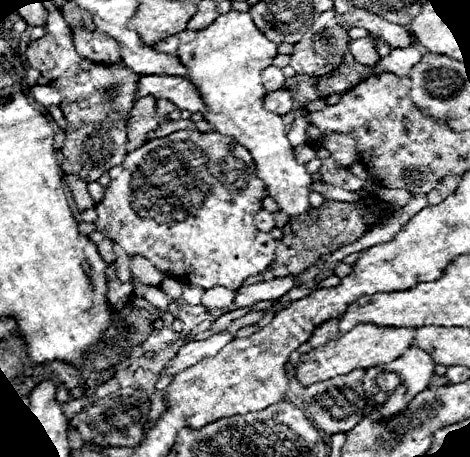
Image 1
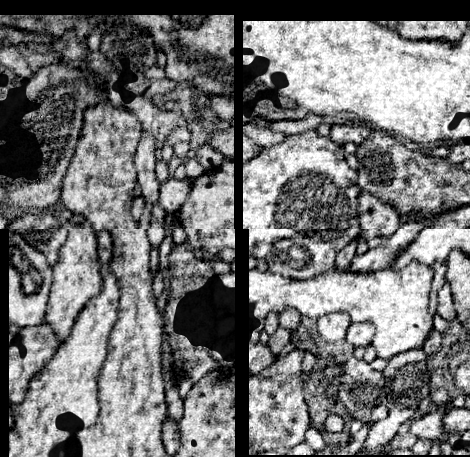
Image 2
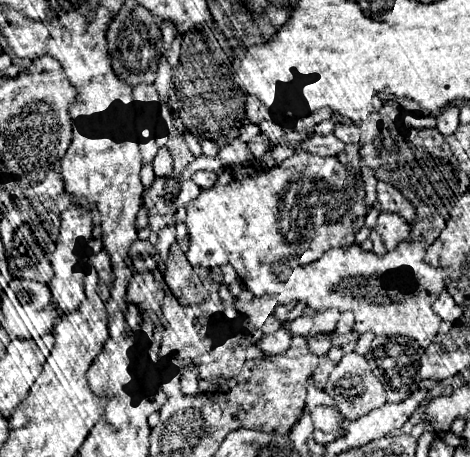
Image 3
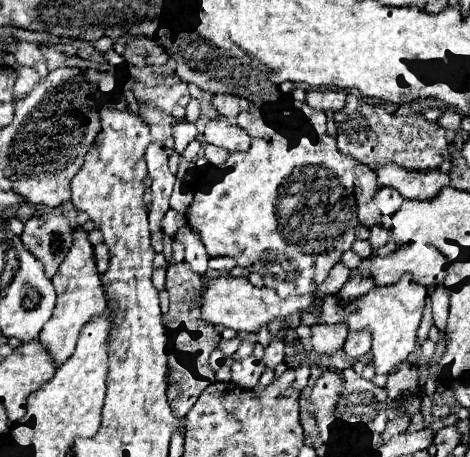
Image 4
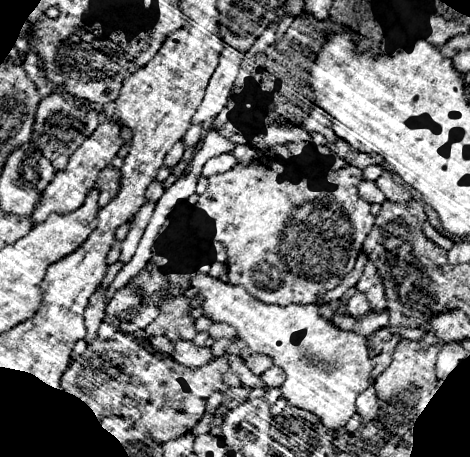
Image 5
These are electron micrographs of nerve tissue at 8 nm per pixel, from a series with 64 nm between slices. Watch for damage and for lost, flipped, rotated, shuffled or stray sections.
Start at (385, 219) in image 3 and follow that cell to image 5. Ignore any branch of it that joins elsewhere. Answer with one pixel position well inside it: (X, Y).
(357, 307)

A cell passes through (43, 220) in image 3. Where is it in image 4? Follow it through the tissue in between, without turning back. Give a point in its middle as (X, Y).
(48, 236)

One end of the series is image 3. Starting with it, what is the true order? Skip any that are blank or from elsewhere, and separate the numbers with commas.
3, 5, 1, 2, 4

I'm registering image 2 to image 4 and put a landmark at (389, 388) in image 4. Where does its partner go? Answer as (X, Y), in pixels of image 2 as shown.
(392, 373)

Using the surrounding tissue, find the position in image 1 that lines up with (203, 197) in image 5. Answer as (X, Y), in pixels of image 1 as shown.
(248, 271)

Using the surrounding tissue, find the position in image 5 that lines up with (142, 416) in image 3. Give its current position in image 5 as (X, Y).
(74, 336)

